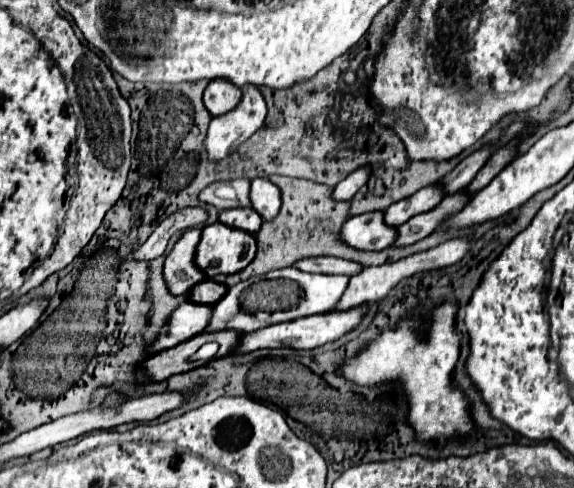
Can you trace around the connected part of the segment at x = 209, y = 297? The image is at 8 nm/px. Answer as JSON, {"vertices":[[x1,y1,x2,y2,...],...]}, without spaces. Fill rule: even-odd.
{"vertices":[[202,280,188,294,190,294,190,298,188,298,190,302,214,304,214,302,218,302,218,298,222,298,222,294,226,294,226,286,214,282,214,280]]}

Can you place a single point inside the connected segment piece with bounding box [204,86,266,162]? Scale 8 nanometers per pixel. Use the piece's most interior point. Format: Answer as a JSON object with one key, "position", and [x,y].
{"position":[227,132]}

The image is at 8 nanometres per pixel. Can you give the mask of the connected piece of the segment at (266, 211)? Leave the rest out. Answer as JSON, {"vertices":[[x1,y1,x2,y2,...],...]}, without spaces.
{"vertices":[[254,178,250,184,250,202,264,220,272,220,282,204,280,190,268,178]]}

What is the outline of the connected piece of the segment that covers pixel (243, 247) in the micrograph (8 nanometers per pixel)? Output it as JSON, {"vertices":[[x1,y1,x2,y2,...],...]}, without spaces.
{"vertices":[[216,222,202,230,194,262,208,278,214,278,216,274,240,272,254,260,254,254,256,240,252,234]]}

